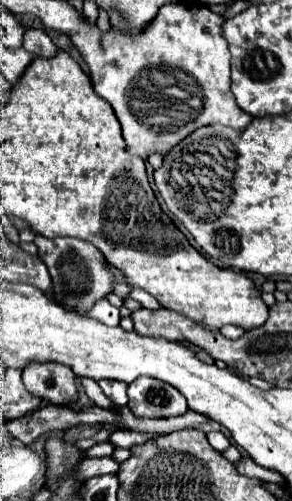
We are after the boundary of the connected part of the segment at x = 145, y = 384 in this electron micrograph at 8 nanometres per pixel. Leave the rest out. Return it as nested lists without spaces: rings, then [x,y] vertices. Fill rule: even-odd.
[[[138,377],[128,385],[128,407],[138,417],[174,417],[188,411],[186,399],[168,383]]]

